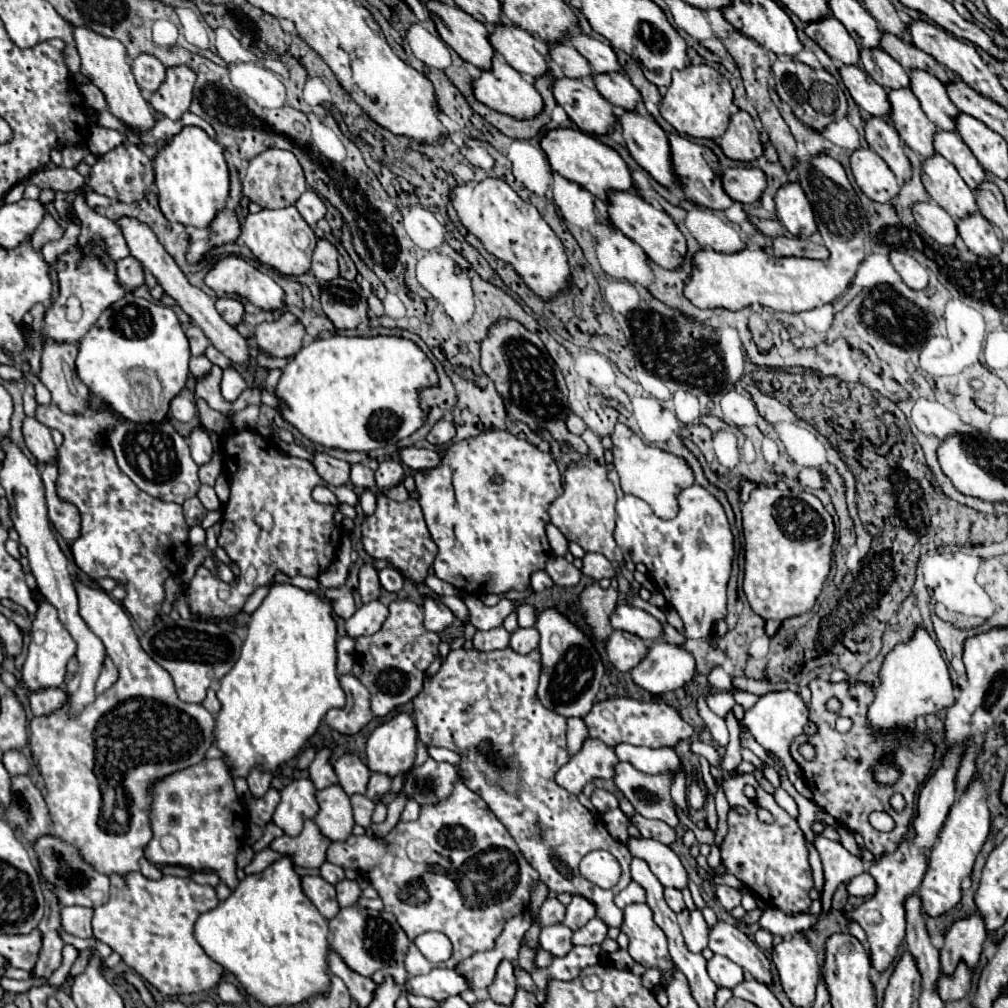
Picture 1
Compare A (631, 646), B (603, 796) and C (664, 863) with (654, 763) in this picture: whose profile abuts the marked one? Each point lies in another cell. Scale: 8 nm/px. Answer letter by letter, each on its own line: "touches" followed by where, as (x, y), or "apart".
A: apart
B: apart
C: apart

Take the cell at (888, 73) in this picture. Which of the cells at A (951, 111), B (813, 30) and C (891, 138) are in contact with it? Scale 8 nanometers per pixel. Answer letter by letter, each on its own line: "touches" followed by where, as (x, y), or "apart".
A: touches (909, 79)
B: touches (858, 57)
C: apart

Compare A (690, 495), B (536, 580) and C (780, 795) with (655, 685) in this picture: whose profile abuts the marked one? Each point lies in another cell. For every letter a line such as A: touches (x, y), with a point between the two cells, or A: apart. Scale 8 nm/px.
A: touches (691, 655)
B: apart
C: apart

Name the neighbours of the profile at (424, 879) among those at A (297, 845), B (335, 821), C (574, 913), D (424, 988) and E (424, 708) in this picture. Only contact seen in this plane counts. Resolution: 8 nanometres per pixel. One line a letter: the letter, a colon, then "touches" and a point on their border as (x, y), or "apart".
A: touches (326, 851)
B: touches (341, 841)
C: apart
D: touches (445, 967)
E: touches (503, 825)

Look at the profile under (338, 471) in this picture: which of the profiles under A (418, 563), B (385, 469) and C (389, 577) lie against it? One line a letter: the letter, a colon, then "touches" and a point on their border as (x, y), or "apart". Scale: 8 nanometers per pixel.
A: touches (349, 474)
B: apart
C: apart

